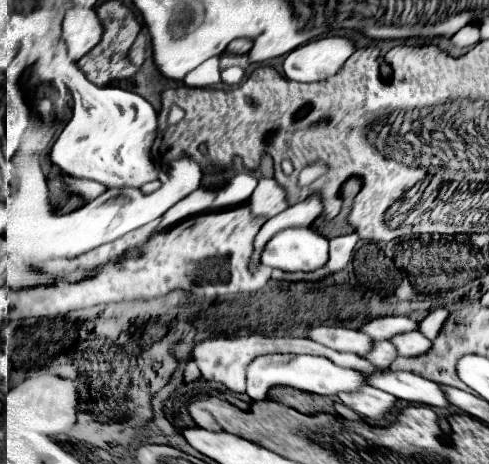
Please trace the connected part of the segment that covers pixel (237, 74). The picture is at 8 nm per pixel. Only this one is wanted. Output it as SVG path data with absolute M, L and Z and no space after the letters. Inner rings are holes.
M227 68L227 70L221 72L221 80L223 80L225 84L229 84L229 86L241 84L243 76L245 76L245 72L243 72L241 68Z

